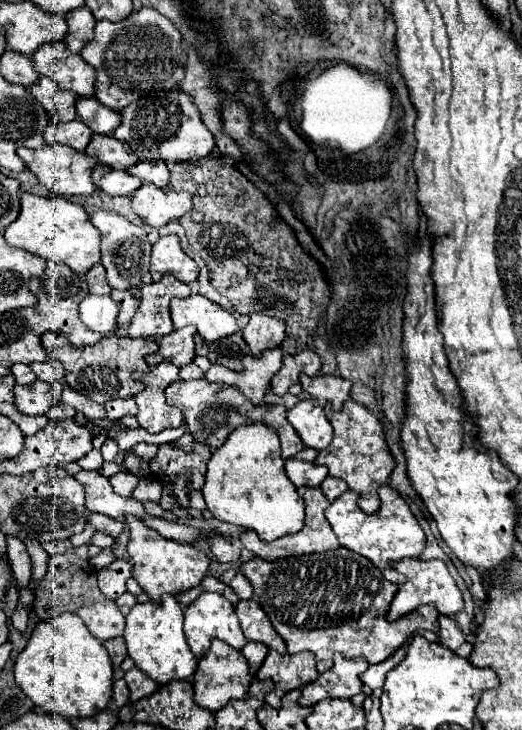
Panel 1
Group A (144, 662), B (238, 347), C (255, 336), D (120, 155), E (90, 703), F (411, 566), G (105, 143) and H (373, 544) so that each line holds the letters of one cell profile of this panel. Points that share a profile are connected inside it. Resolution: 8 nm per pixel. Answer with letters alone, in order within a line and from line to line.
A
B
C
D G
E
F
H

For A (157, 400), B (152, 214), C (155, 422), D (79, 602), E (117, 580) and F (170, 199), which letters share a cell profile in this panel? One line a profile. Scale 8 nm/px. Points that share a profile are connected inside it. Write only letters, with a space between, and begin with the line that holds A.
A C
B F
D
E

